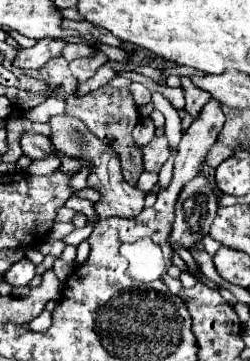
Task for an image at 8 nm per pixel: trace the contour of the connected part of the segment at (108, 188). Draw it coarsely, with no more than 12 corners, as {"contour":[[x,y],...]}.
{"contour":[[63,113],[63,155],[93,163],[97,219],[137,217],[145,193],[127,185],[119,155]]}

